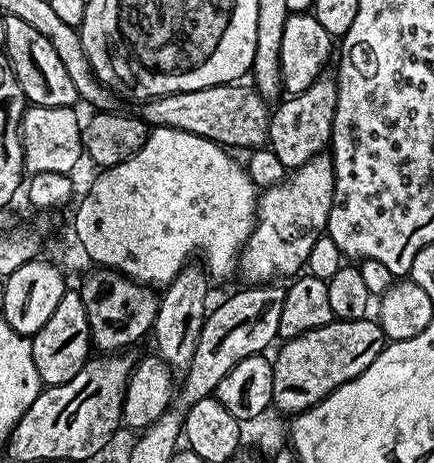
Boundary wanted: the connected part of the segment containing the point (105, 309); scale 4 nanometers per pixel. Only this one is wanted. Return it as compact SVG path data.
M107 268L93 269L93 274L78 287L81 300L86 304L86 316L92 333L92 345L100 352L124 352L151 331L160 307L157 291Z

